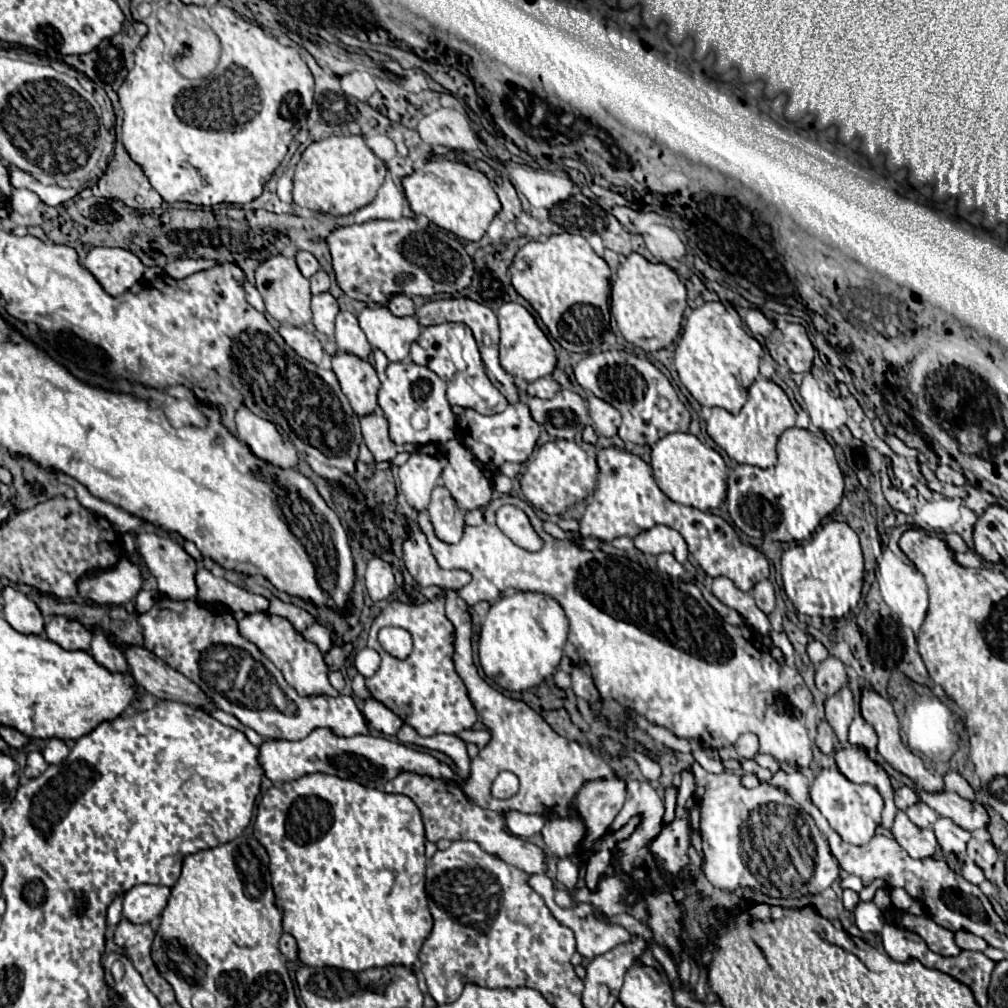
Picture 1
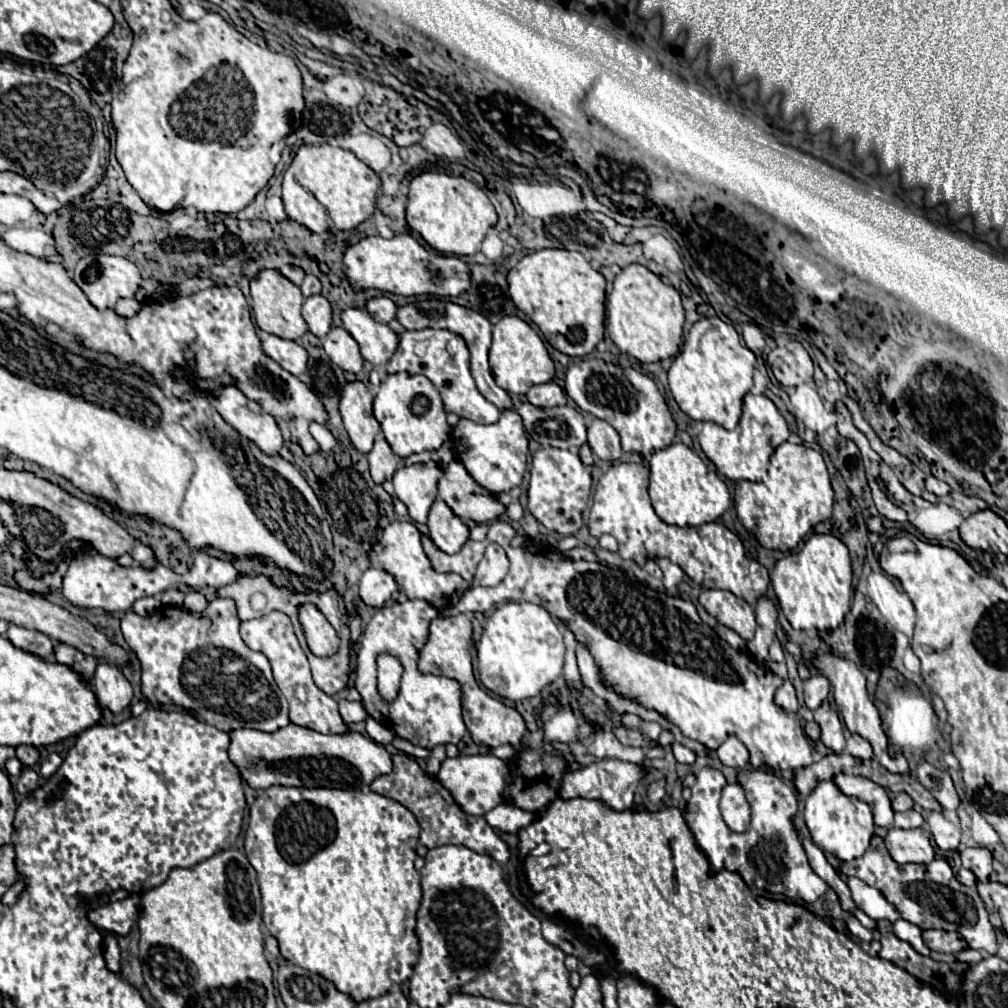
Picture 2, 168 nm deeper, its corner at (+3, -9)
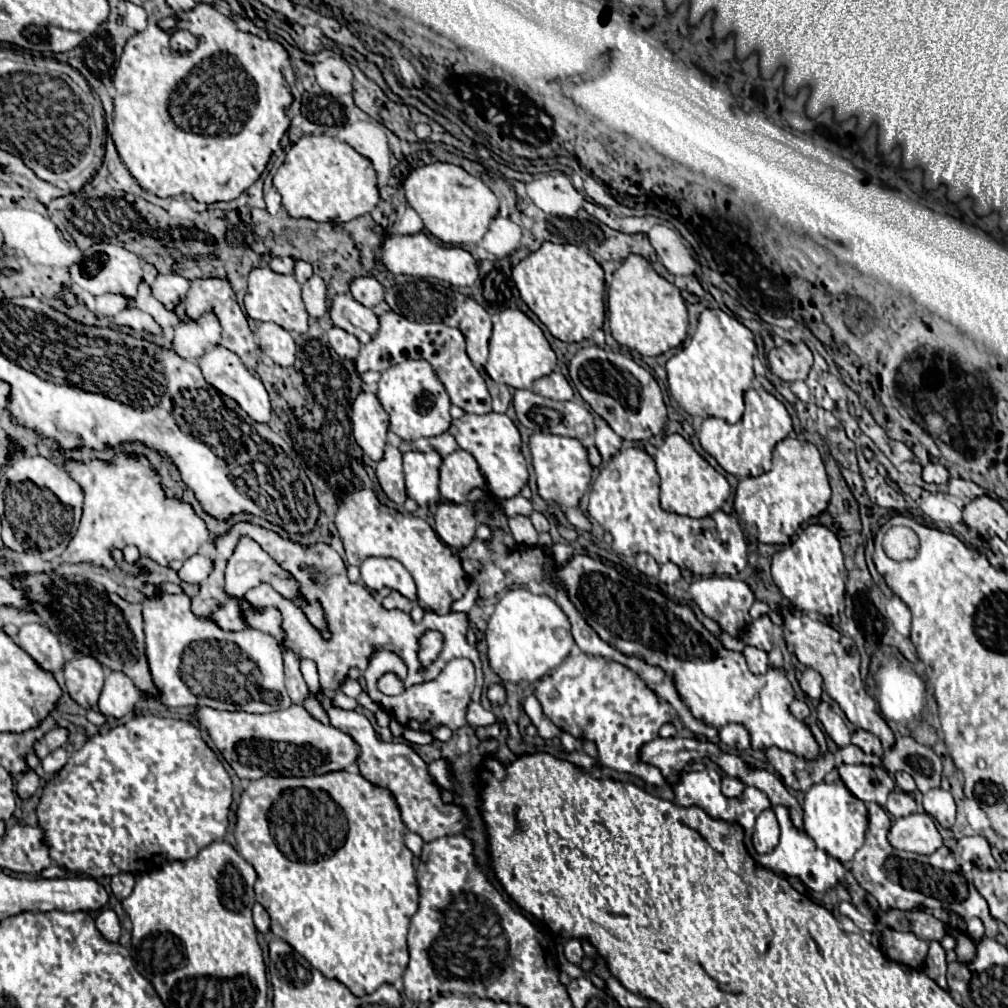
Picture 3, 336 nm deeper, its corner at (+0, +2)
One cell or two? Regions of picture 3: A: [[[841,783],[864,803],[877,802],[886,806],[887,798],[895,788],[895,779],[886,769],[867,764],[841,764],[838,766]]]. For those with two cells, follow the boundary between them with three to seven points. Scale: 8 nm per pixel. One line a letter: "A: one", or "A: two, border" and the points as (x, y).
A: one

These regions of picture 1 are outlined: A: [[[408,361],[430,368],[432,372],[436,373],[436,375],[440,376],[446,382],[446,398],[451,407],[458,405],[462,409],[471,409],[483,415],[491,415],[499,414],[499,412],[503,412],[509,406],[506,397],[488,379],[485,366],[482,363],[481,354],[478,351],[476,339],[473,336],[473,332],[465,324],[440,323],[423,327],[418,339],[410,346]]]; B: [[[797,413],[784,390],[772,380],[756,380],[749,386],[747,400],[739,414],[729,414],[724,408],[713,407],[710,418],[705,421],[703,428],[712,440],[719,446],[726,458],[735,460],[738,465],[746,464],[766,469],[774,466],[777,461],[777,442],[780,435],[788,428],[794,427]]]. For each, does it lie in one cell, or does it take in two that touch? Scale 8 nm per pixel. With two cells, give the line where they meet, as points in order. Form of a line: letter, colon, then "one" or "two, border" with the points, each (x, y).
A: one
B: one

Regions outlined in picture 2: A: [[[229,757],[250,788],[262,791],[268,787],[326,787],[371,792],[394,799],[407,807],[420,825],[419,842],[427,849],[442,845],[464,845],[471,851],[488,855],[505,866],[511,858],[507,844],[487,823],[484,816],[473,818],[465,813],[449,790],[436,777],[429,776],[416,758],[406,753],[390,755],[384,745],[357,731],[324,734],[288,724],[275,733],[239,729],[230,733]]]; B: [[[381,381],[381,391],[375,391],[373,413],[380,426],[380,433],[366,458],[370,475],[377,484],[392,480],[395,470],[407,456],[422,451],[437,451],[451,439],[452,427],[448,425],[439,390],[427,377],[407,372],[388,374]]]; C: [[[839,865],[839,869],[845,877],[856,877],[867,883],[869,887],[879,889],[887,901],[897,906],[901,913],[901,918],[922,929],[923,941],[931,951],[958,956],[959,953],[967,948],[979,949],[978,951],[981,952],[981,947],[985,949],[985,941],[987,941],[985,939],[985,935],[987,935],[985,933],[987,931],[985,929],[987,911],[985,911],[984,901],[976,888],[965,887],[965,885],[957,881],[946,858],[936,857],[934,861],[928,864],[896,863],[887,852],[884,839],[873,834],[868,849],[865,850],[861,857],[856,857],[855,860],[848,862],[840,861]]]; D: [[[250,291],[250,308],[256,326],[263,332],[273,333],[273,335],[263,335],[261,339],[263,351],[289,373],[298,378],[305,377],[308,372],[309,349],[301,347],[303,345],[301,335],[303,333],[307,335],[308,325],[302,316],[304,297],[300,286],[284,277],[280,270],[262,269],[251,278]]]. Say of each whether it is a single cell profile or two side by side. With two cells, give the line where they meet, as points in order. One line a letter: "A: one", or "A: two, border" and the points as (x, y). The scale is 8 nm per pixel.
A: two, border (392, 756), (392, 769), (385, 775), (379, 776), (369, 786), (372, 789)
B: two, border (381, 431), (387, 444), (403, 458)
C: two, border (922, 931), (928, 928), (955, 931), (969, 947)
D: two, border (273, 335), (276, 334), (282, 338), (300, 342)

